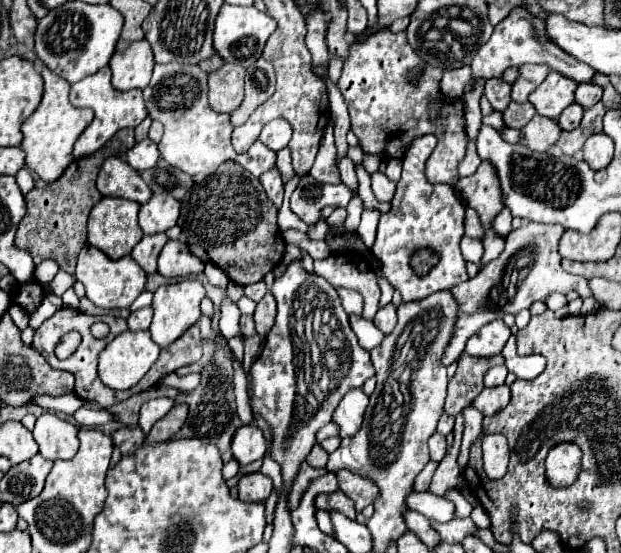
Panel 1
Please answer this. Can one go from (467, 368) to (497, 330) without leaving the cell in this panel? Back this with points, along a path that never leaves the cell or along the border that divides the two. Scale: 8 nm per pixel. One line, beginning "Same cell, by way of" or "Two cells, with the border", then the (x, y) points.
Two cells, with the border (464, 352), (474, 357), (496, 358)

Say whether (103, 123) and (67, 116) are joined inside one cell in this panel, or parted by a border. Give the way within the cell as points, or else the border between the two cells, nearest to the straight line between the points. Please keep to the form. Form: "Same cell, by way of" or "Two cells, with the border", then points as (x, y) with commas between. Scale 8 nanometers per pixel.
Two cells, with the border (71, 84), (69, 92), (70, 103), (74, 107), (88, 108), (93, 111), (93, 121), (84, 129), (82, 135), (78, 137), (71, 152), (73, 160)

